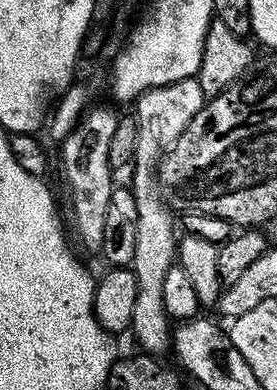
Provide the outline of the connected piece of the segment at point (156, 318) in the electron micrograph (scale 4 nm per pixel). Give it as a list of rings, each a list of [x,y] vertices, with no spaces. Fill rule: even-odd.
[[[194,78],[190,80],[179,80],[178,82],[167,84],[161,88],[151,88],[149,92],[144,92],[134,101],[134,115],[137,126],[137,146],[134,159],[134,167],[136,166],[136,169],[132,172],[130,187],[133,194],[136,195],[136,201],[138,202],[138,234],[136,235],[136,245],[134,245],[134,258],[130,265],[134,278],[136,279],[136,293],[134,294],[132,327],[130,332],[131,335],[136,335],[138,343],[143,344],[143,351],[145,353],[157,358],[163,357],[165,355],[163,352],[166,350],[168,352],[169,349],[172,348],[174,328],[170,323],[170,317],[162,302],[162,289],[166,274],[170,274],[170,270],[177,263],[178,241],[178,233],[176,234],[176,228],[172,225],[172,216],[168,213],[167,206],[164,205],[165,197],[158,187],[157,168],[160,161],[164,159],[168,149],[171,148],[177,138],[184,133],[186,126],[190,126],[194,114],[198,114],[198,110],[202,110],[205,103],[206,97],[202,86]]]

